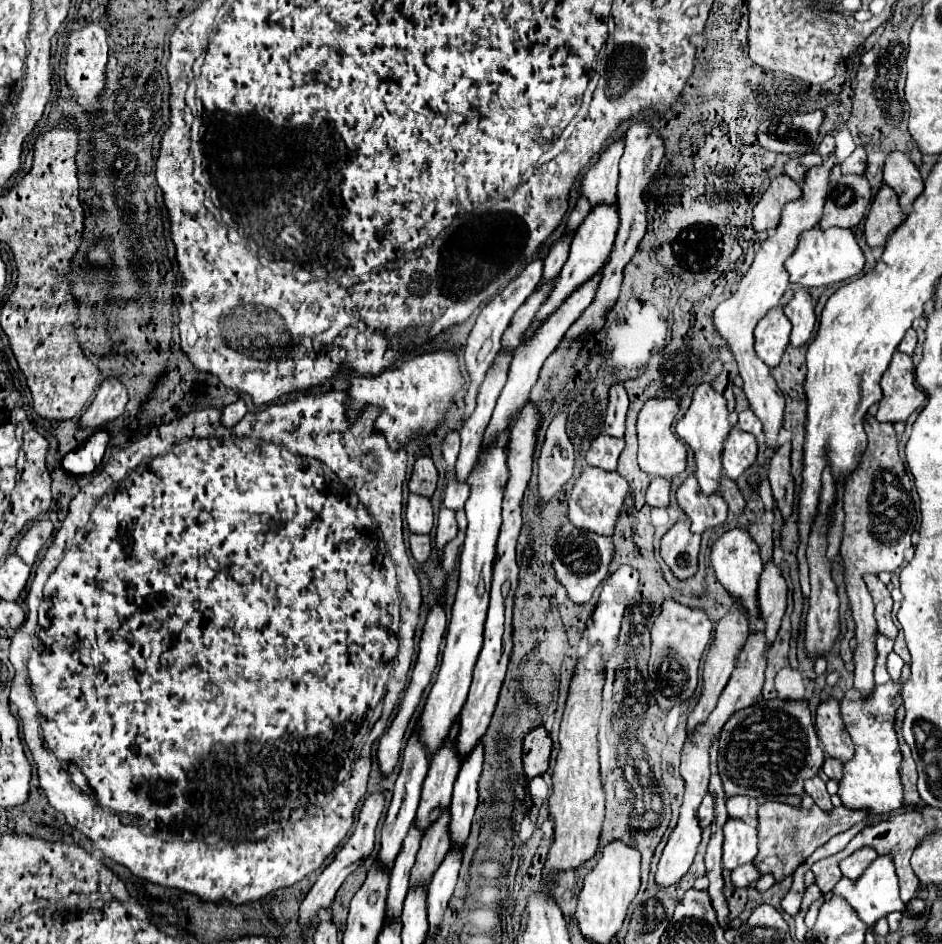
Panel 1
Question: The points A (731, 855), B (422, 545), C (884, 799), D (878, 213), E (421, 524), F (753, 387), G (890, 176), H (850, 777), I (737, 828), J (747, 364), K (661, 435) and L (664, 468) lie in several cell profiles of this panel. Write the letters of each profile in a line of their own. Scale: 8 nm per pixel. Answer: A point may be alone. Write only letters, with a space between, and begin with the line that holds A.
A I
B
C H
D
E
F J
G
K L

